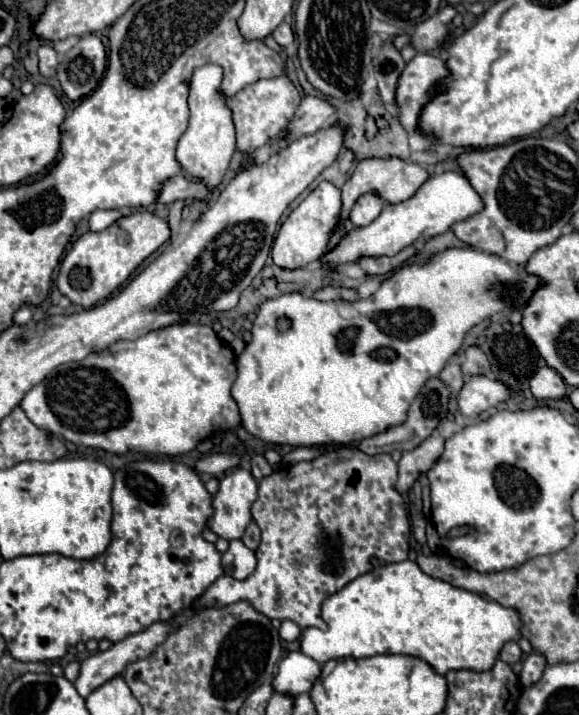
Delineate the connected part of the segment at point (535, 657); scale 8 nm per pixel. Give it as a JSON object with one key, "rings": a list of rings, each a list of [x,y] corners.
{"rings":[[[532,650],[532,652],[528,654],[528,658],[524,660],[524,664],[522,664],[520,682],[522,682],[524,686],[532,686],[532,684],[536,684],[536,682],[540,680],[540,676],[542,676],[544,666],[546,666],[544,656],[540,656],[540,652],[534,652],[534,650]]]}

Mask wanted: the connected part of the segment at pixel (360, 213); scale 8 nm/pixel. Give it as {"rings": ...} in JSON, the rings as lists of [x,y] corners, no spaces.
{"rings":[[[364,194],[358,198],[350,212],[350,220],[354,226],[368,226],[384,208],[384,202],[376,194]]]}

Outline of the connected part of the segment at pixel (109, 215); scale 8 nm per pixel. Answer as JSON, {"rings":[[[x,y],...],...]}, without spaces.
{"rings":[[[96,210],[92,216],[90,216],[90,230],[98,232],[98,230],[104,230],[108,228],[110,224],[114,224],[118,218],[122,218],[124,214],[118,212],[118,210]]]}

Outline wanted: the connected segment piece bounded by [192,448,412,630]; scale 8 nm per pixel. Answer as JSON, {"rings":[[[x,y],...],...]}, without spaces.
{"rings":[[[356,448],[324,452],[312,462],[298,462],[286,470],[266,476],[260,480],[258,498],[252,504],[252,518],[262,530],[262,542],[256,550],[258,566],[254,574],[250,574],[246,580],[220,576],[210,584],[210,588],[206,588],[192,608],[224,608],[228,604],[248,600],[256,612],[268,618],[292,620],[300,626],[300,630],[310,626],[324,628],[320,606],[328,596],[342,590],[356,576],[366,574],[372,568],[408,558],[412,532],[404,500],[394,488],[396,476],[398,466],[390,454],[368,456]]]}

